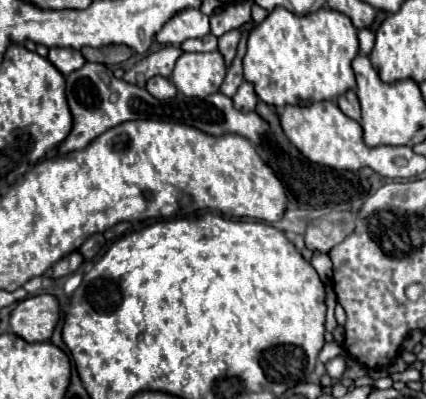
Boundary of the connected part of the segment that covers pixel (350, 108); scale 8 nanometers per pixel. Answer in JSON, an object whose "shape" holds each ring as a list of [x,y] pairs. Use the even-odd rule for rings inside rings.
{"shape":[[[353,90],[345,92],[343,96],[339,96],[339,108],[345,116],[353,118],[353,120],[361,120],[361,110],[359,110],[359,100],[357,100],[357,94]]]}

